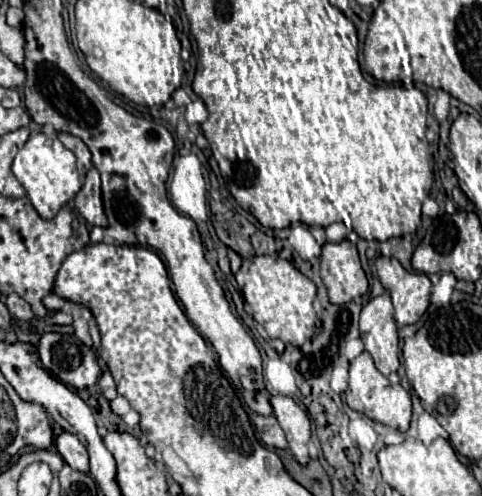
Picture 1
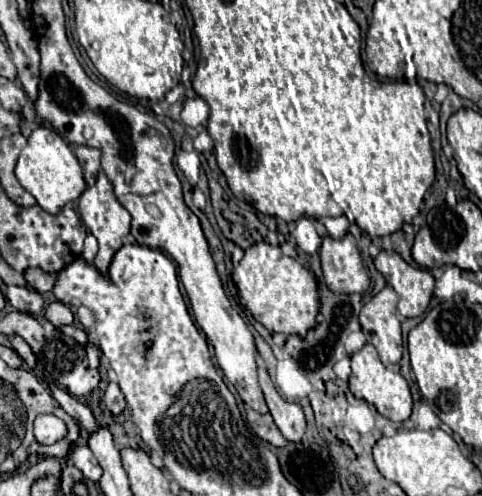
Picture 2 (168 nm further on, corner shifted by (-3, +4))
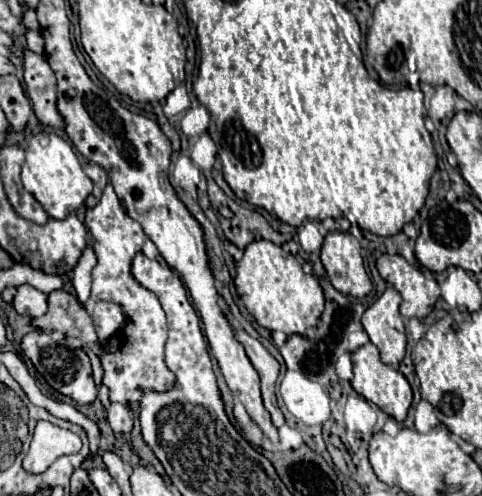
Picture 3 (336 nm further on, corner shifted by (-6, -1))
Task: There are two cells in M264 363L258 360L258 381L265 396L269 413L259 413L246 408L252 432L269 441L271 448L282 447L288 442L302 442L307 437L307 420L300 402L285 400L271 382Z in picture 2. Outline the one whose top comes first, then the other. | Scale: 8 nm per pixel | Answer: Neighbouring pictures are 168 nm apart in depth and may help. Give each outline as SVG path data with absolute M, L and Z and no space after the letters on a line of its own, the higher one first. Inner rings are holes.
M258 360L258 381L274 424L288 442L302 442L307 437L307 420L300 402L285 400L271 382L264 363Z
M248 407L246 412L249 425L253 427L252 432L257 433L261 439L265 439L265 442L269 441L271 448L287 445L288 441L285 440L277 425L274 424L273 416L270 416L269 413L259 413Z

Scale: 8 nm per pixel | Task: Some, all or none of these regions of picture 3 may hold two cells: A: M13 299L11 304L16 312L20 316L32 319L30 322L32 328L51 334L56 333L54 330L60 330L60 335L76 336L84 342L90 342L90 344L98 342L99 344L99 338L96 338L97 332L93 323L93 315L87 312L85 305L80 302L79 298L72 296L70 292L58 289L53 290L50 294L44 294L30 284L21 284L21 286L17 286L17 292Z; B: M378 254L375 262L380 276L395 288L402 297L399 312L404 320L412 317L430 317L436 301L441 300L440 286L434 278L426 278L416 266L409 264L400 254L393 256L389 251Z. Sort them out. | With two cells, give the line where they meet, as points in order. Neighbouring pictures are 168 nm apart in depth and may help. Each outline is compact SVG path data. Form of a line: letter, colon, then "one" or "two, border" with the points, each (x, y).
A: two, border (47, 294), (47, 308), (45, 312), (41, 316), (32, 319)
B: one

